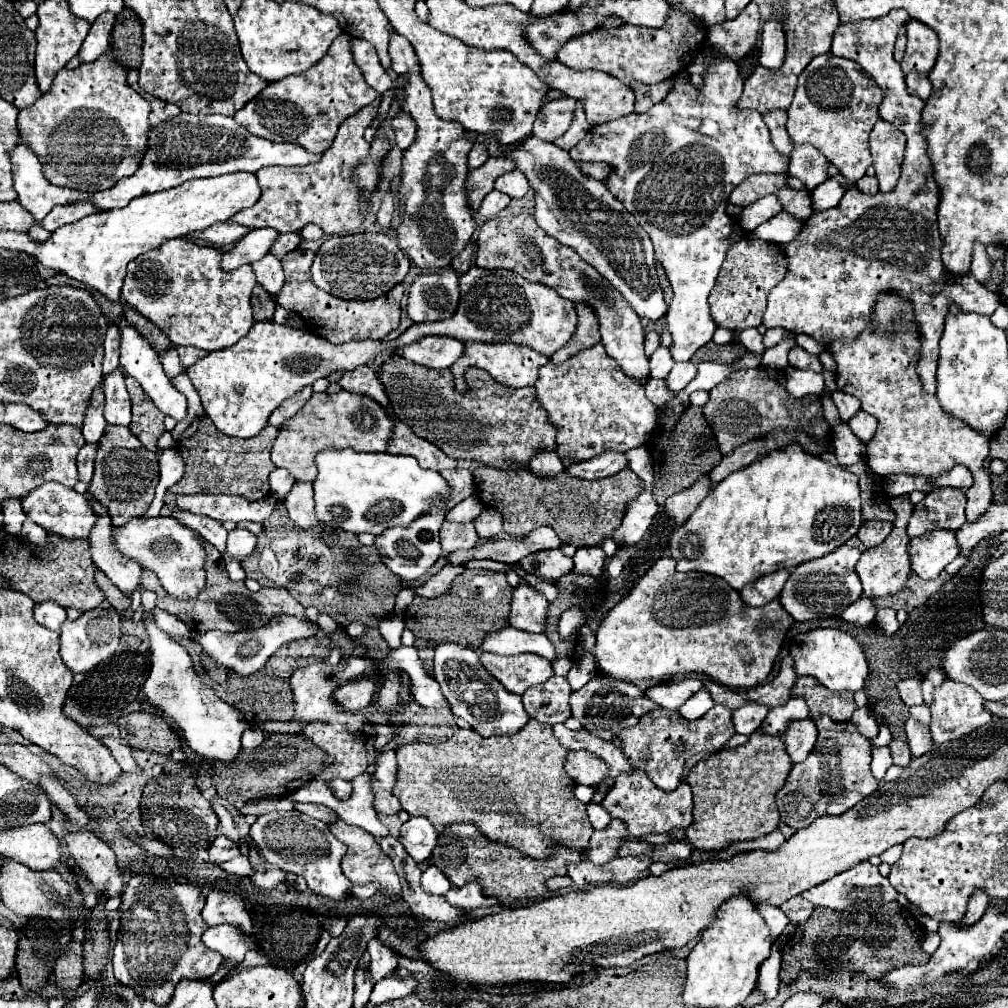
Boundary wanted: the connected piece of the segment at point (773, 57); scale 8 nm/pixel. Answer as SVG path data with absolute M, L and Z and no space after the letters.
M769 19L763 25L761 43L761 65L771 71L777 71L785 59L785 31L777 19Z

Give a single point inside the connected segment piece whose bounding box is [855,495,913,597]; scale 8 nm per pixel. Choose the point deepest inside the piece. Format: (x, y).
(885, 568)

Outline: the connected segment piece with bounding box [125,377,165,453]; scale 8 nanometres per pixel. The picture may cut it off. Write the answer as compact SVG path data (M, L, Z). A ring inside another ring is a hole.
M127 377L127 391L133 401L133 421L129 429L139 437L139 441L153 453L159 453L157 449L157 437L165 431L163 419L165 415L153 405L151 397L139 387L139 383L133 377Z

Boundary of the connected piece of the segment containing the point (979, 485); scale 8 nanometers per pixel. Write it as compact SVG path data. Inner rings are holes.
M881 293L871 317L871 327L857 335L851 343L831 343L827 351L835 357L837 363L837 387L843 393L849 393L861 401L861 409L869 415L873 415L879 421L875 437L867 443L867 465L873 473L885 477L891 473L907 473L907 475L925 475L935 477L943 471L949 471L953 465L965 465L973 473L973 487L965 493L967 495L967 523L977 521L983 513L991 507L991 481L989 481L989 469L983 467L983 461L989 455L989 437L967 427L961 419L951 419L945 411L941 411L939 401L935 395L927 395L923 391L923 385L919 383L919 375L915 371L915 363L919 361L919 347L921 347L921 333L919 323L915 321L911 301L901 295Z

